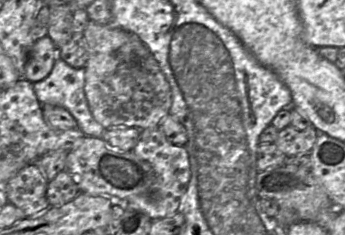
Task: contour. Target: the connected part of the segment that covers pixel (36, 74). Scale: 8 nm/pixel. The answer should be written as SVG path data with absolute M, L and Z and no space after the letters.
M49 36L35 41L26 62L23 78L35 83L46 78L57 58L58 49Z

